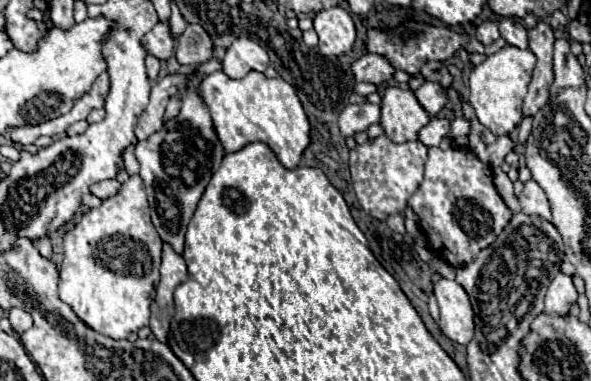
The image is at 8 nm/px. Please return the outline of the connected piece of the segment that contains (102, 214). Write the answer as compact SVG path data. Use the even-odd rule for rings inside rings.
M132 175L118 195L102 201L100 207L82 215L76 225L64 235L64 259L60 265L60 299L72 307L82 323L96 333L112 339L128 339L140 327L148 325L150 303L156 285L160 283L160 253L162 239L150 221L150 207L140 175Z

